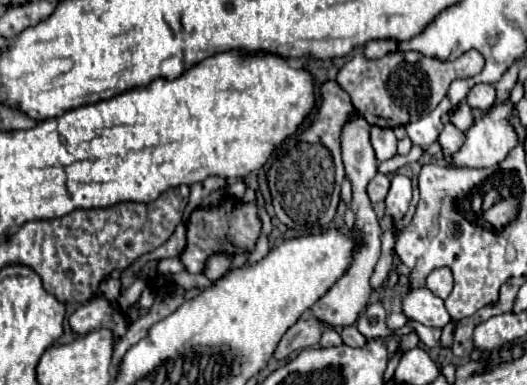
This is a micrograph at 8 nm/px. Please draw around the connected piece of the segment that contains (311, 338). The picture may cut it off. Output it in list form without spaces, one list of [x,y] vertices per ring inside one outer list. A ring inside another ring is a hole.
[[[301,317],[293,327],[287,329],[287,333],[281,337],[273,357],[275,359],[285,359],[289,357],[291,353],[295,351],[301,351],[301,349],[307,349],[307,347],[313,347],[319,343],[321,335],[331,329],[329,323],[321,321],[321,319],[315,319],[315,317]]]

